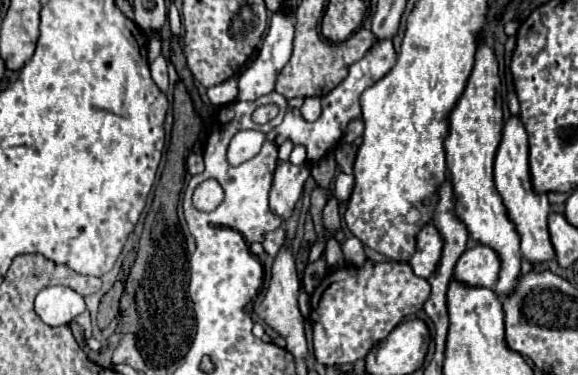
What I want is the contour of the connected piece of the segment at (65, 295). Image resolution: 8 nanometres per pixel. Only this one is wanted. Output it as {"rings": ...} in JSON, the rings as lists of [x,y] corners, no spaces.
{"rings":[[[62,285],[46,287],[36,297],[36,313],[50,327],[68,325],[84,309],[86,309],[84,297],[70,287],[62,287]]]}

